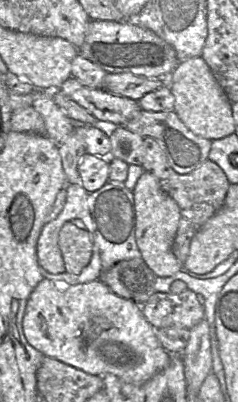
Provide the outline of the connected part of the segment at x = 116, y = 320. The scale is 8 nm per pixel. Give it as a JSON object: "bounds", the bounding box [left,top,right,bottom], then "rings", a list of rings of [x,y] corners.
{"bounds":[22,278,171,385],"rings":[[[43,278],[28,297],[22,320],[27,342],[44,356],[52,357],[88,374],[113,374],[122,381],[142,385],[164,369],[171,354],[160,344],[155,328],[145,319],[142,305],[114,294],[99,279],[76,285]]]}

